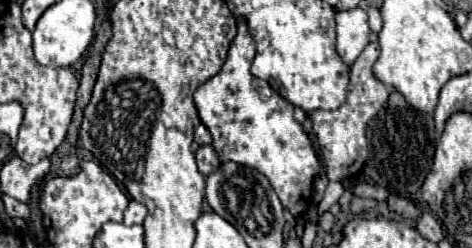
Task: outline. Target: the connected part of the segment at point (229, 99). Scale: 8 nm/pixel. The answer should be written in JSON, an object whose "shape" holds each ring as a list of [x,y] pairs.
{"shape":[[[240,19],[238,21],[238,35],[230,45],[226,63],[222,65],[218,75],[214,75],[210,81],[206,81],[202,87],[196,89],[194,103],[198,107],[200,119],[204,121],[208,131],[212,133],[212,147],[218,153],[220,163],[234,161],[238,165],[258,169],[270,181],[270,185],[276,191],[278,199],[282,201],[284,209],[288,209],[294,217],[302,217],[310,205],[312,183],[320,175],[322,165],[320,165],[318,153],[312,145],[312,139],[304,133],[302,125],[294,121],[294,107],[288,101],[284,101],[284,97],[280,97],[266,81],[250,75],[250,65],[254,61],[254,55],[256,55],[254,37],[250,35],[246,21]]]}

